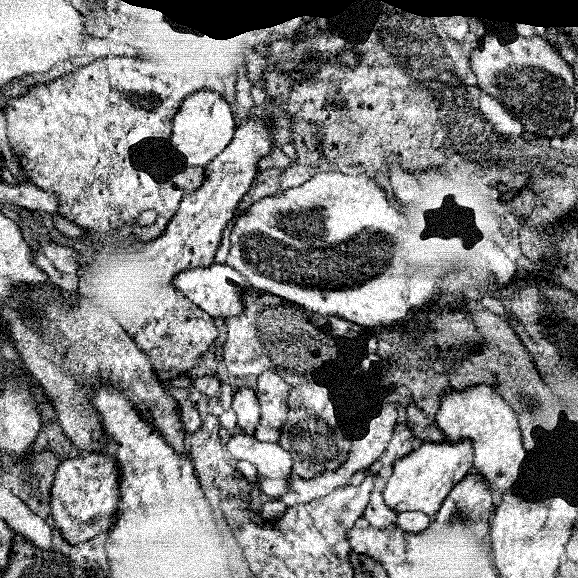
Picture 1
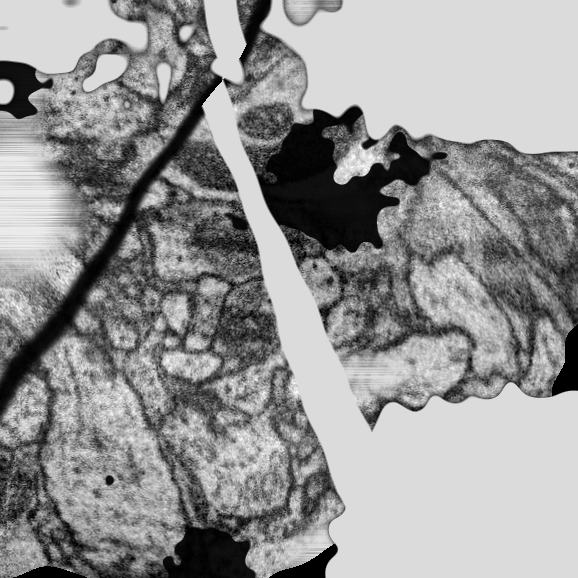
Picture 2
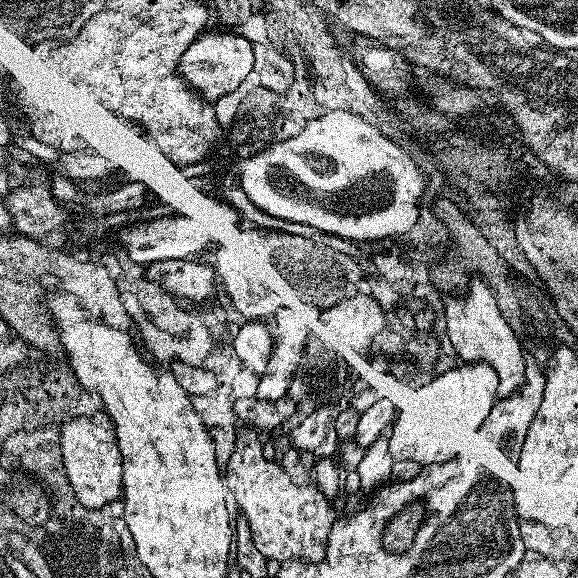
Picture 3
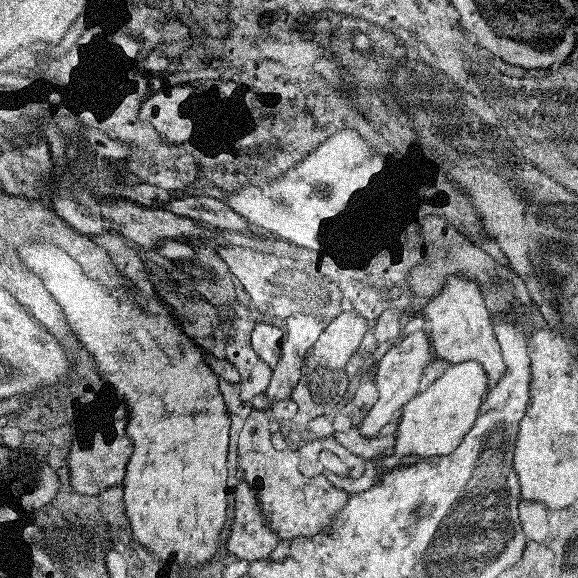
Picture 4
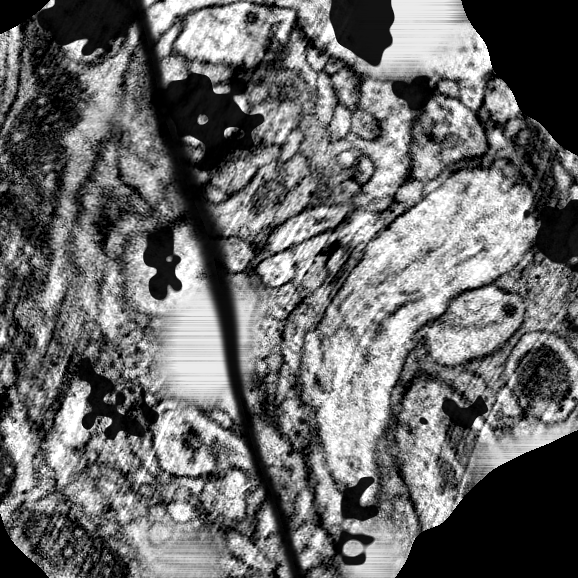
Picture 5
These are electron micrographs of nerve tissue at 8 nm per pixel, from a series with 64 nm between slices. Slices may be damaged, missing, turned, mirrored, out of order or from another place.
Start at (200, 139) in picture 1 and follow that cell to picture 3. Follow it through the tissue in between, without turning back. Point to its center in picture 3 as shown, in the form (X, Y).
(215, 65)

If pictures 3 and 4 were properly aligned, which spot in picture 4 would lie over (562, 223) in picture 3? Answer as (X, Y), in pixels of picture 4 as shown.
(551, 227)

